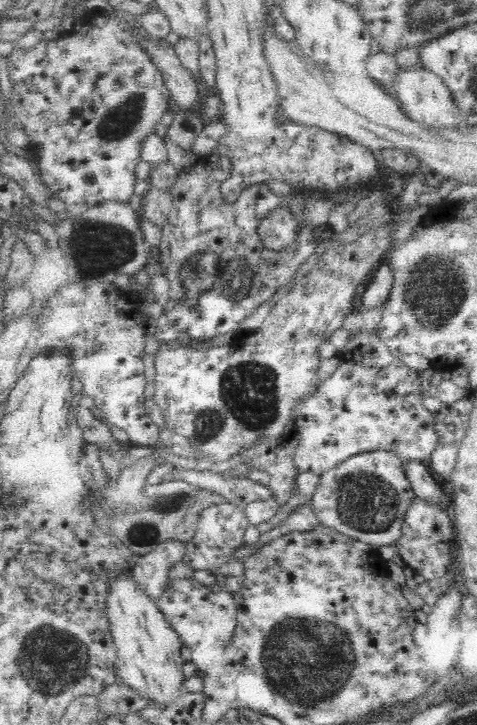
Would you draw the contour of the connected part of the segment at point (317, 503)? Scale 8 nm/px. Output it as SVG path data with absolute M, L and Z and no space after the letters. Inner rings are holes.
M376 450L356 454L330 471L322 472L318 487L306 504L324 526L356 538L366 547L380 549L400 540L402 525L415 494L406 478L402 457L393 451Z

